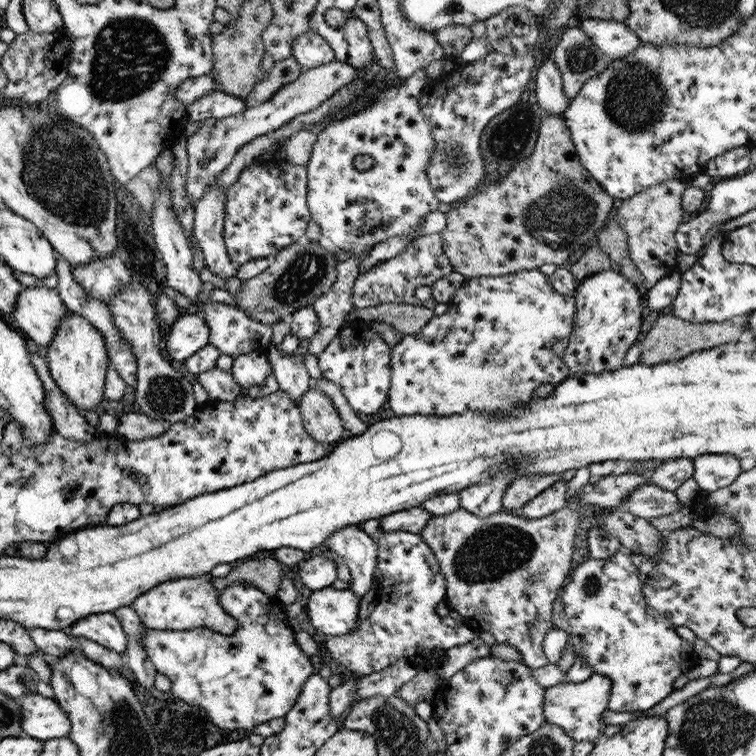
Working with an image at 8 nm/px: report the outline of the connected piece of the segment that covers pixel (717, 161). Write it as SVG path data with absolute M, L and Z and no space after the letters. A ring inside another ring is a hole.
M738 146L709 159L705 163L703 172L710 177L735 177L742 175L747 170L750 162L750 150L747 147Z

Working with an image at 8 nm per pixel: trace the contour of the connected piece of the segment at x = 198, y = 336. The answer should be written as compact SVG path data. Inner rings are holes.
M181 314L165 334L163 354L169 360L185 360L208 343L209 331L197 314Z

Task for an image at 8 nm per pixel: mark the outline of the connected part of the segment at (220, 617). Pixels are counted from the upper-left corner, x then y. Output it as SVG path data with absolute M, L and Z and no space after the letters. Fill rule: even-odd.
M206 573L193 578L175 578L161 582L145 594L136 596L130 605L139 615L143 625L151 630L180 631L203 626L219 634L231 635L236 623L217 604L217 591L219 589L213 587L212 577Z

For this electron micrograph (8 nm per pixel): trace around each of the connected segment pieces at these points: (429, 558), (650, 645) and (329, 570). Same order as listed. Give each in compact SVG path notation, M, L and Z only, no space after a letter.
M399 530L381 531L376 543L376 568L381 574L377 606L373 608L366 620L361 621L357 631L341 636L323 637L321 639L323 647L339 664L343 673L355 674L359 677L379 672L399 659L409 661L417 669L437 669L445 649L471 642L473 638L478 638L478 632L464 627L462 624L451 628L439 621L439 616L435 613L435 606L445 596L445 579L441 575L441 569L439 569L439 563L437 563L433 551L421 539L419 533L413 534Z
M622 548L605 560L583 560L570 571L557 598L569 624L574 655L581 656L591 672L611 679L607 709L613 712L643 712L655 706L673 691L675 678L685 675L700 660L693 652L692 645L677 636L674 626L648 608L641 594L641 585L631 553Z
M316 552L297 565L299 580L311 591L331 587L336 572L335 561Z

